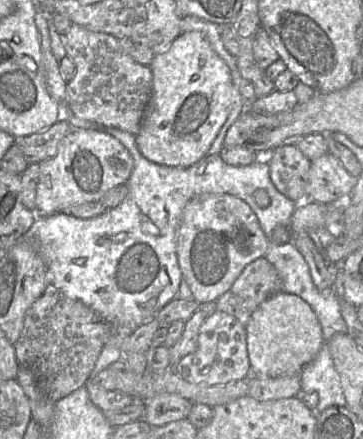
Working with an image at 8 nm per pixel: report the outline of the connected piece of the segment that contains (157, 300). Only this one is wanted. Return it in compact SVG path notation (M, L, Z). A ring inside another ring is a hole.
M195 16L182 17L180 21L181 33L187 31L199 31L209 41L213 50L226 62L229 67L233 83L233 106L212 142L206 154L195 164L189 167L170 167L160 165L146 159L139 151L135 135L125 134L125 131L104 126L99 129L118 139L130 152L133 158L133 170L126 182L128 194L116 207L107 209L104 213L87 219L77 218L67 213L54 213L49 216L37 215L31 228L23 235L21 240L27 240L38 252L46 266L47 283L55 286L67 297L78 300L98 313L106 322L113 326L113 331L105 345L111 345L120 349L123 341L138 327L155 318L158 311L168 302L176 298L182 279L182 272L178 264L176 253L176 239L181 215L184 207L195 197L201 195L230 194L245 201L256 214L260 226L264 231L269 247L265 254L266 259L276 268L283 280L283 292L295 294L307 302L315 312L323 332L323 344L316 357L306 364L300 373L301 391L318 394L318 405L315 413L321 413L331 406L346 406L340 376L336 371L331 357L328 342L335 333L347 333L347 325L342 317L340 300L334 288L320 291L313 283L309 266L298 251L293 241L284 244L276 244L272 241L272 231L278 225L287 226L298 203L290 200L280 193L270 178L268 157L257 158L247 166L232 166L226 164L220 157L224 146L224 138L229 127L247 110L247 102L239 91L242 75L238 69L236 56L232 55L224 46L221 39L221 25L202 20ZM256 190L265 190L270 198L270 204L261 208L254 200Z

